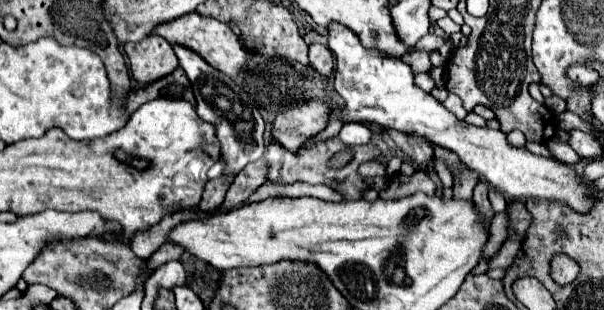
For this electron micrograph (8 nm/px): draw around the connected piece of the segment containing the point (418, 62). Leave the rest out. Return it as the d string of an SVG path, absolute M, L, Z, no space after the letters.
M407 52L401 60L403 62L409 62L409 66L413 68L413 74L427 72L431 68L431 62L429 62L429 54L427 52Z

